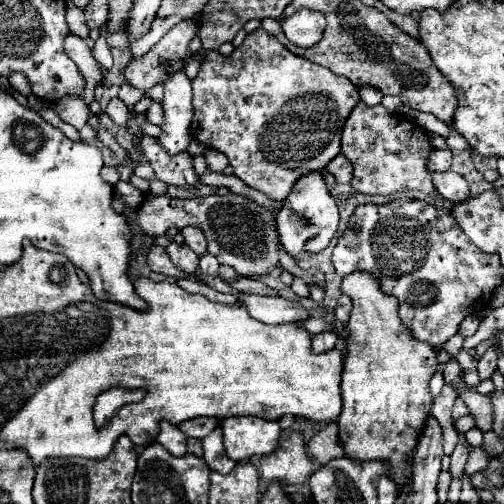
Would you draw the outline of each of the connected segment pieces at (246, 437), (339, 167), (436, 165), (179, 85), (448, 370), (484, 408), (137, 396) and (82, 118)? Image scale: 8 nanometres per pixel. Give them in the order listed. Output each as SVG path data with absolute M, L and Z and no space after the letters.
M258 415L228 417L222 421L224 447L230 459L246 461L252 455L268 455L278 447L282 433L280 421Z
M340 153L336 155L328 165L326 165L326 171L330 171L338 183L350 183L352 179L352 165L348 163L348 159Z
M432 151L432 159L428 161L428 169L432 171L448 171L452 165L452 151Z
M184 69L168 75L164 85L164 115L166 121L162 125L162 135L158 137L164 143L168 153L186 151L190 137L190 121L192 121L192 89L190 79Z
M452 357L452 359L446 363L446 367L444 367L444 381L446 381L446 383L452 383L452 385L456 387L456 391L460 393L460 389L466 387L466 383L458 377L458 373L460 373L460 363L456 361L456 357Z
M464 389L460 395L470 409L474 409L476 417L476 427L482 431L488 431L488 423L492 423L492 405L490 397L482 393L474 393L474 389Z
M112 387L104 393L98 395L96 405L94 405L94 421L96 425L102 425L114 415L114 409L120 409L126 403L136 403L144 397L142 391L138 389L122 389L122 387Z
M62 97L54 103L54 111L60 115L62 121L72 121L76 129L82 129L84 125L88 125L92 111L88 109L88 105L84 103L84 99L80 97Z

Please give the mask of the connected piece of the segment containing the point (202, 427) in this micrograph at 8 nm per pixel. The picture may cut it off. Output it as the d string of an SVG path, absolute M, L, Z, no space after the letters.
M196 417L196 419L190 419L190 421L180 423L178 429L180 429L186 437L204 439L216 425L218 425L218 419L216 419L216 417Z

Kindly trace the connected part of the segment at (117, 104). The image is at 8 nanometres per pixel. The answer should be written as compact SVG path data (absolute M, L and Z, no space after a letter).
M118 97L110 99L110 103L108 103L108 107L106 107L106 115L108 115L116 125L126 125L128 119L132 117L130 109L128 109Z

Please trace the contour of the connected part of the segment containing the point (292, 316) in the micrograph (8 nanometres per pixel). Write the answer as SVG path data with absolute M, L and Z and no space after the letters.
M242 293L240 303L244 303L246 311L262 321L262 323L292 323L308 319L308 311L284 297L264 297L264 295L250 295Z

